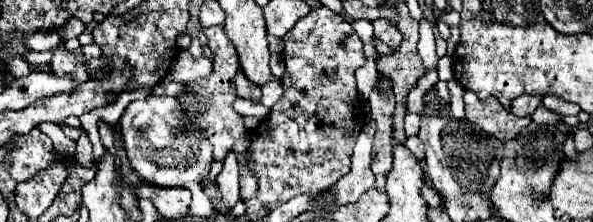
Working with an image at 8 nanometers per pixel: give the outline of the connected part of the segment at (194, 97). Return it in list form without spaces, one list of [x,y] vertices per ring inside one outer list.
[[[211,26],[203,30],[207,40],[209,40],[209,48],[215,52],[213,58],[213,74],[201,82],[193,82],[187,84],[187,94],[179,96],[183,102],[185,114],[189,114],[189,118],[193,120],[193,126],[203,126],[207,130],[207,138],[213,144],[213,158],[215,160],[223,160],[227,156],[227,152],[237,152],[239,156],[239,168],[241,168],[241,198],[247,200],[251,196],[255,196],[257,192],[257,180],[251,176],[251,172],[247,170],[247,160],[245,160],[245,150],[249,148],[249,132],[243,126],[243,118],[233,110],[233,102],[237,98],[235,94],[235,86],[233,86],[233,78],[235,72],[239,68],[239,58],[235,52],[235,46],[229,42],[223,26]]]

